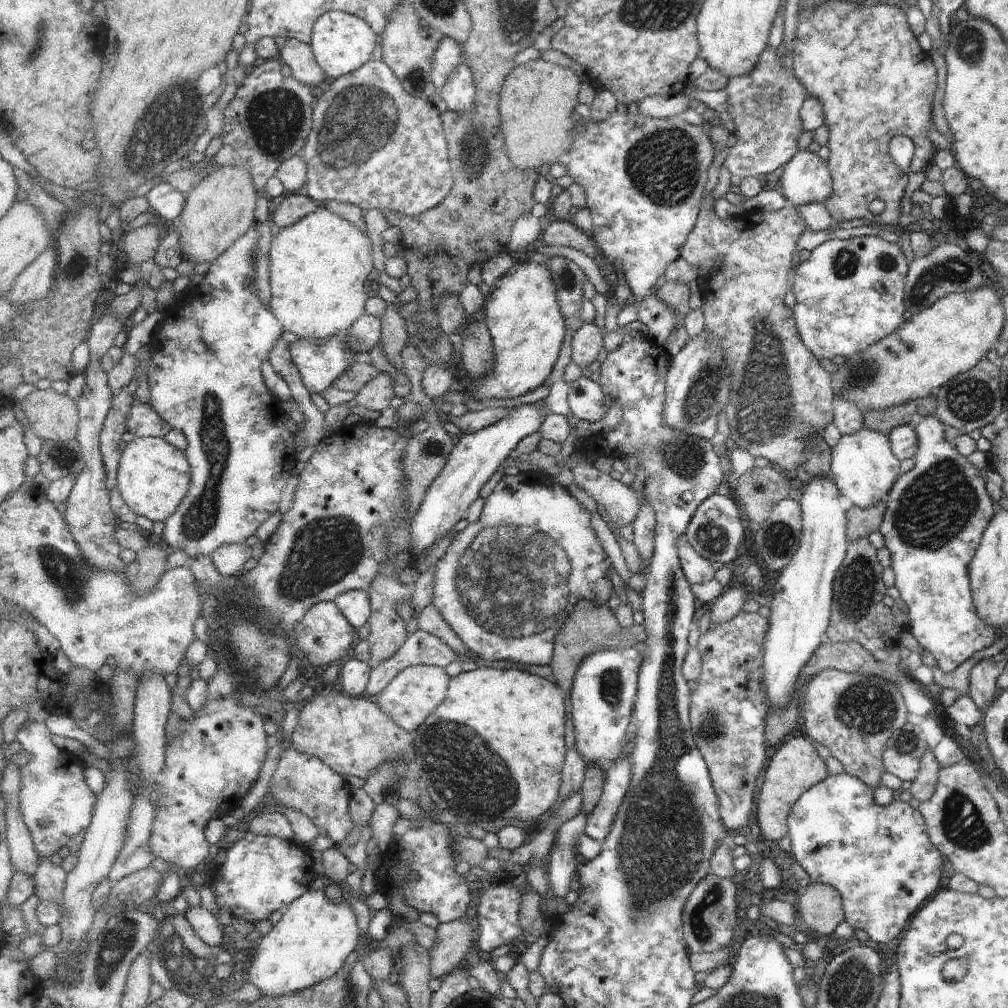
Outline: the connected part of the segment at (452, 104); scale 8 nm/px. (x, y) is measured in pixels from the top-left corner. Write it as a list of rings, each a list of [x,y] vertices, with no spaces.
[[[461,63],[439,91],[451,111],[472,111],[476,99],[476,86],[472,70]]]

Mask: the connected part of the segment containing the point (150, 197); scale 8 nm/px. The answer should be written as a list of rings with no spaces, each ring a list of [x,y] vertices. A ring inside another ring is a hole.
[[[161,182],[146,195],[150,210],[157,215],[157,221],[171,220],[176,225],[186,205],[188,195],[172,184]]]

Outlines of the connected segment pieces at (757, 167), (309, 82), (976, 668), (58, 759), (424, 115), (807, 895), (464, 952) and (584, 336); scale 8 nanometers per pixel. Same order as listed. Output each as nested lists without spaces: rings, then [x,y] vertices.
[[[764,48],[757,66],[743,76],[729,79],[725,88],[737,142],[729,148],[724,166],[741,179],[771,174],[798,151],[797,136],[803,132],[799,112],[808,94],[794,74],[783,69],[782,57],[780,48]]]
[[[286,39],[279,60],[290,68],[291,76],[302,85],[315,88],[317,93],[317,86],[329,77],[316,61],[312,46],[295,39]]]
[[[1000,652],[992,657],[981,658],[969,670],[968,695],[981,714],[993,702],[995,680],[1004,670],[1006,659],[1005,653]]]
[[[31,721],[26,725],[23,723],[16,731],[15,747],[32,754],[31,761],[22,768],[23,786],[20,797],[23,816],[40,855],[77,855],[92,824],[97,797],[85,782],[82,756],[57,748],[51,740],[51,734],[43,721]]]
[[[371,59],[363,67],[351,74],[334,79],[329,85],[327,91],[320,93],[314,107],[313,133],[306,140],[306,145],[302,152],[302,159],[308,166],[308,183],[303,192],[315,201],[327,202],[329,200],[338,200],[339,202],[350,202],[360,207],[363,212],[376,208],[377,210],[392,210],[398,214],[415,216],[432,208],[438,207],[447,195],[452,191],[455,184],[454,172],[450,163],[449,148],[447,148],[447,139],[442,123],[442,114],[437,112],[427,99],[413,96],[412,93],[404,87],[400,77],[393,72],[392,68],[382,59]]]
[[[811,883],[798,897],[796,912],[799,912],[806,930],[814,930],[817,934],[833,934],[835,926],[844,920],[840,894],[832,886],[825,883]]]
[[[468,917],[440,923],[438,941],[430,951],[432,956],[432,978],[441,980],[460,967],[461,960],[469,960],[476,950],[475,925]]]
[[[585,322],[574,336],[572,357],[573,363],[577,363],[582,368],[586,377],[591,376],[589,366],[599,358],[601,350],[603,350],[601,329],[591,322]]]

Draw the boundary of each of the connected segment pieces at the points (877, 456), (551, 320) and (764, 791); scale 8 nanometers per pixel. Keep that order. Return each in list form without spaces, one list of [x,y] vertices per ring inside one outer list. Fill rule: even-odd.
[[[861,428],[850,435],[840,435],[836,445],[830,449],[830,472],[832,481],[841,495],[851,500],[859,509],[883,502],[888,490],[899,476],[899,461],[891,452],[884,433]]]
[[[526,257],[517,260],[513,268],[497,281],[495,289],[486,301],[485,312],[485,323],[494,342],[496,367],[486,377],[473,379],[472,385],[464,392],[474,399],[483,400],[521,396],[540,387],[553,372],[568,331],[550,268],[543,264],[532,263]]]
[[[805,736],[789,738],[769,758],[761,790],[757,795],[757,824],[767,840],[779,840],[788,834],[787,818],[797,799],[831,772],[830,763],[822,759]]]

